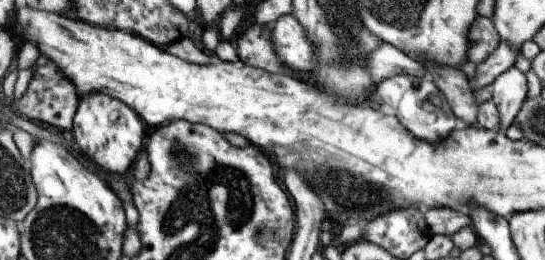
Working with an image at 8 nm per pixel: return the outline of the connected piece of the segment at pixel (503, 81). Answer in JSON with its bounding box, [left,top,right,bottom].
[491,66,529,132]

